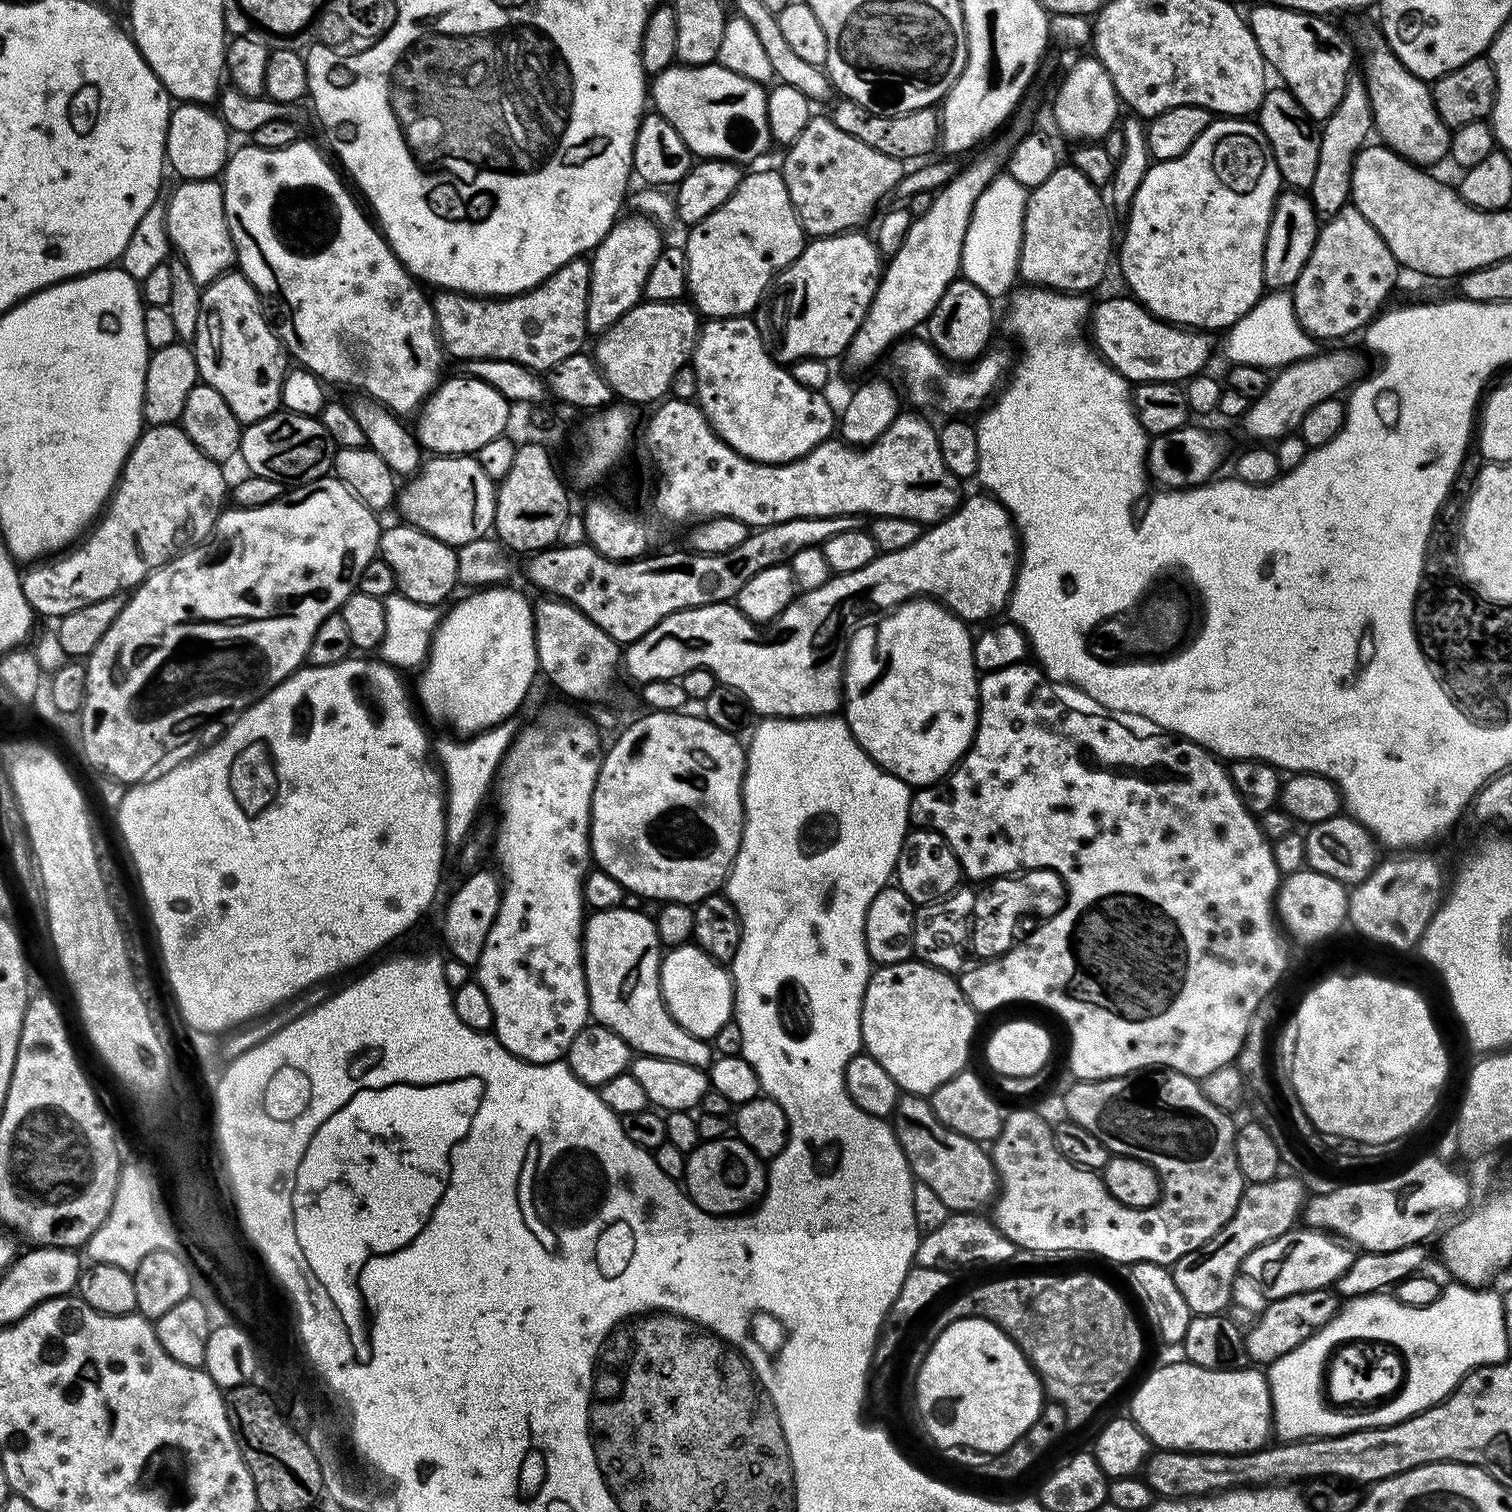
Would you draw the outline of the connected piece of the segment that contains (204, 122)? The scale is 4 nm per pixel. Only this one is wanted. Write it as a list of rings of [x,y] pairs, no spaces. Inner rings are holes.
[[[180,102],[172,109],[172,117],[168,120],[166,134],[166,164],[185,180],[211,180],[219,177],[228,165],[230,147],[228,148],[230,130],[224,124],[219,111],[202,104]]]

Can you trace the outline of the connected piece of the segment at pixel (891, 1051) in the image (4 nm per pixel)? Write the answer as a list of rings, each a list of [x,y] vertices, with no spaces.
[[[909,958],[903,964],[886,964],[877,967],[869,975],[866,994],[862,1002],[862,1014],[860,1015],[860,1039],[863,1051],[867,1055],[873,1056],[880,1063],[882,1070],[886,1070],[886,1074],[900,1087],[901,1093],[928,1098],[931,1097],[934,1090],[938,1090],[947,1080],[954,1078],[959,1072],[965,1071],[967,1064],[964,1063],[968,1060],[968,1051],[972,1048],[972,1035],[976,1032],[976,1019],[978,1019],[978,1013],[964,996],[955,975],[943,972],[941,968],[922,964],[915,958]]]

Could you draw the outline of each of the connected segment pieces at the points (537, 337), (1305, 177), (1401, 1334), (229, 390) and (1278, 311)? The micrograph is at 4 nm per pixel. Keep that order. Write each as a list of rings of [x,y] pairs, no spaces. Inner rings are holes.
[[[577,258],[559,268],[550,278],[543,280],[537,288],[503,298],[481,298],[447,290],[437,291],[432,300],[432,311],[436,314],[441,345],[449,357],[457,356],[461,362],[508,360],[531,370],[549,370],[557,366],[564,358],[579,353],[584,348],[584,339],[589,339],[586,318],[591,269],[591,263],[587,259]]]
[[[1279,87],[1265,91],[1256,113],[1256,123],[1267,138],[1283,183],[1296,190],[1308,190],[1311,189],[1317,168],[1321,133],[1311,117],[1305,114],[1303,106],[1294,99],[1292,92]]]
[[[1452,1282],[1449,1288],[1447,1286],[1441,1291],[1436,1301],[1420,1307],[1403,1304],[1392,1294],[1351,1297],[1334,1320],[1269,1364],[1266,1375],[1271,1391],[1275,1437],[1287,1442],[1322,1436],[1345,1436],[1348,1432],[1368,1428],[1385,1428],[1387,1424],[1408,1420],[1414,1414],[1412,1397],[1417,1392],[1428,1392],[1427,1403],[1438,1404],[1475,1368],[1504,1363],[1510,1356],[1504,1301],[1499,1291],[1488,1290],[1484,1286]],[[1354,1338],[1394,1342],[1405,1348],[1412,1363],[1410,1387],[1403,1389],[1401,1395],[1387,1403],[1384,1409],[1373,1410],[1371,1414],[1344,1412],[1337,1407],[1327,1411],[1324,1402],[1322,1370],[1326,1366],[1326,1354],[1334,1350],[1335,1343]]]
[[[239,270],[224,272],[214,282],[203,285],[200,293],[200,313],[194,351],[200,380],[214,386],[214,390],[218,390],[222,398],[226,398],[226,406],[234,410],[234,418],[238,418],[241,425],[253,424],[281,411],[282,386],[284,377],[290,371],[290,353],[284,347],[284,341],[280,339],[273,321],[266,315],[265,305],[260,295],[256,293],[255,286],[249,282],[243,272]]]
[[[1272,290],[1261,296],[1260,301],[1245,316],[1241,316],[1237,324],[1233,324],[1231,328],[1227,329],[1225,336],[1228,337],[1224,340],[1224,356],[1228,359],[1229,365],[1249,364],[1265,370],[1276,370],[1281,367],[1280,352],[1308,354],[1313,351],[1312,344],[1314,344],[1313,337],[1308,335],[1300,326],[1295,310],[1292,308],[1291,295],[1284,290]]]

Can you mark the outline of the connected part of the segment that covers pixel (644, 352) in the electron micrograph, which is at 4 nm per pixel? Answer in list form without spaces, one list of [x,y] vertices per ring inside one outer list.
[[[644,300],[622,314],[614,326],[599,333],[594,361],[621,401],[632,406],[655,405],[669,395],[674,376],[691,361],[701,323],[701,317],[691,303]]]

